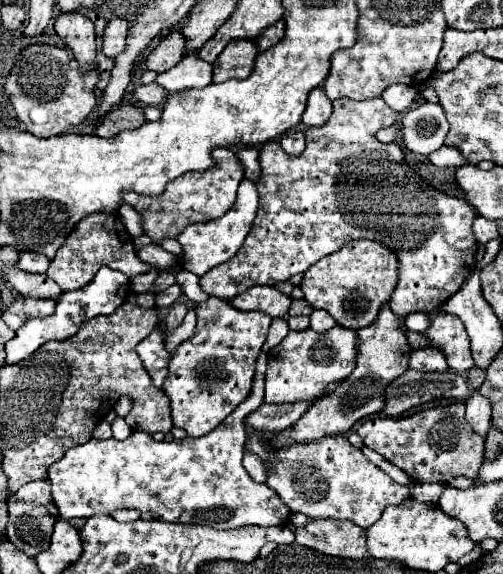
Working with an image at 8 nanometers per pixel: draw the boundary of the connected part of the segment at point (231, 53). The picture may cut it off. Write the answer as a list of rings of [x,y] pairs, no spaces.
[[[234,40],[214,62],[212,82],[220,84],[230,78],[246,78],[250,76],[250,68],[254,68],[254,58],[258,56],[258,48],[252,40]]]

